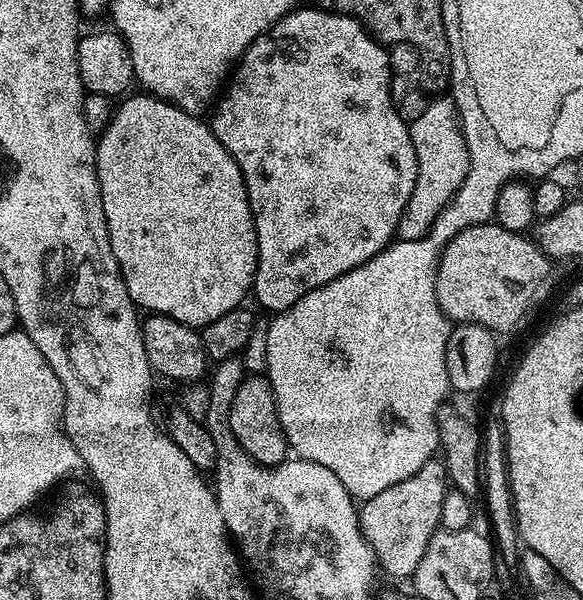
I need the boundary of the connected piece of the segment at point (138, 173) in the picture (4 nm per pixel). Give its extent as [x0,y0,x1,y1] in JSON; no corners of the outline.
[95,94,259,330]

